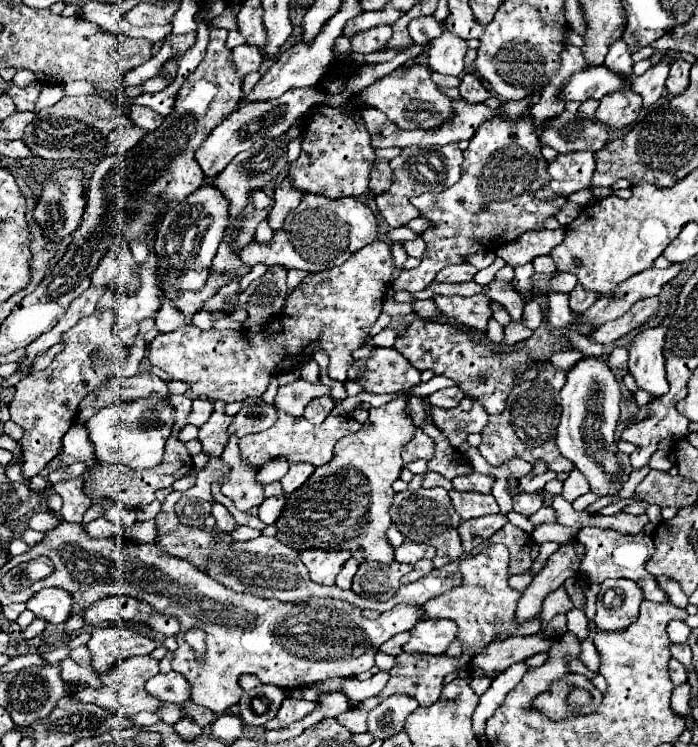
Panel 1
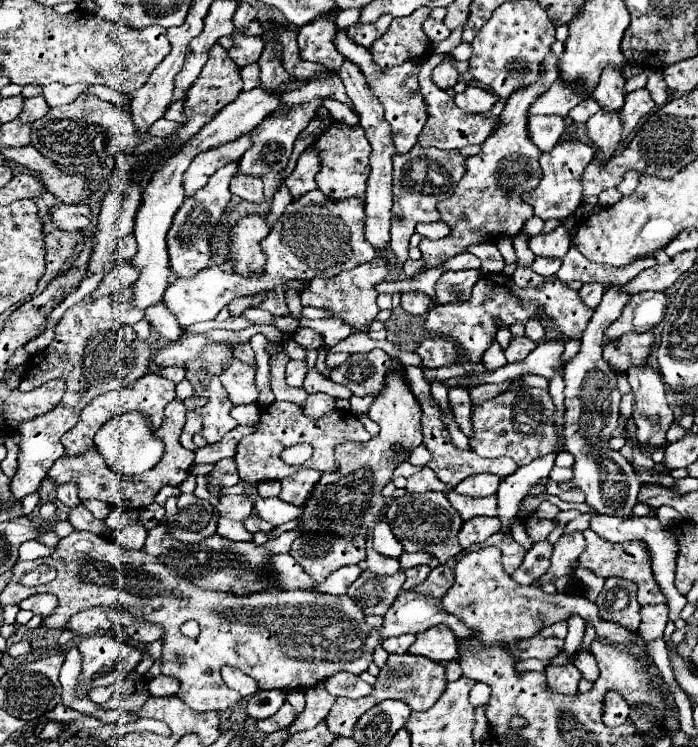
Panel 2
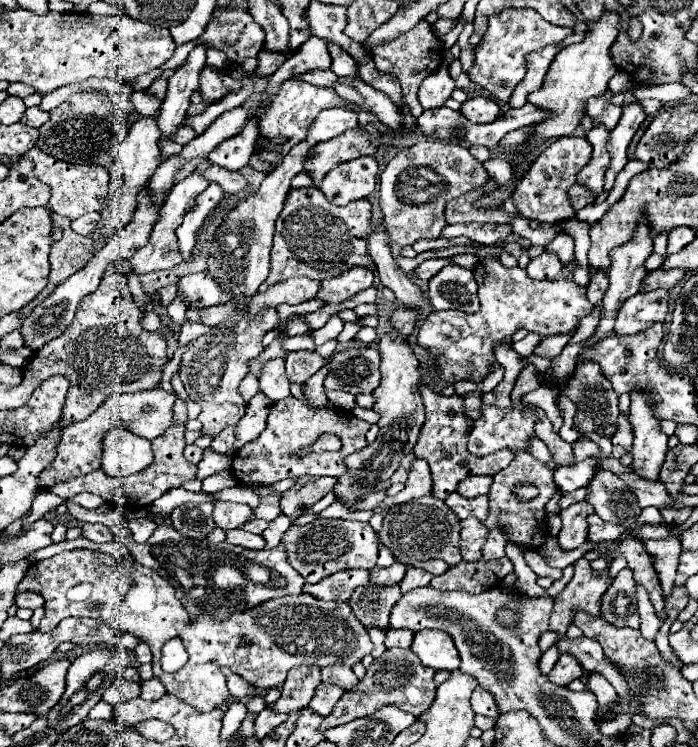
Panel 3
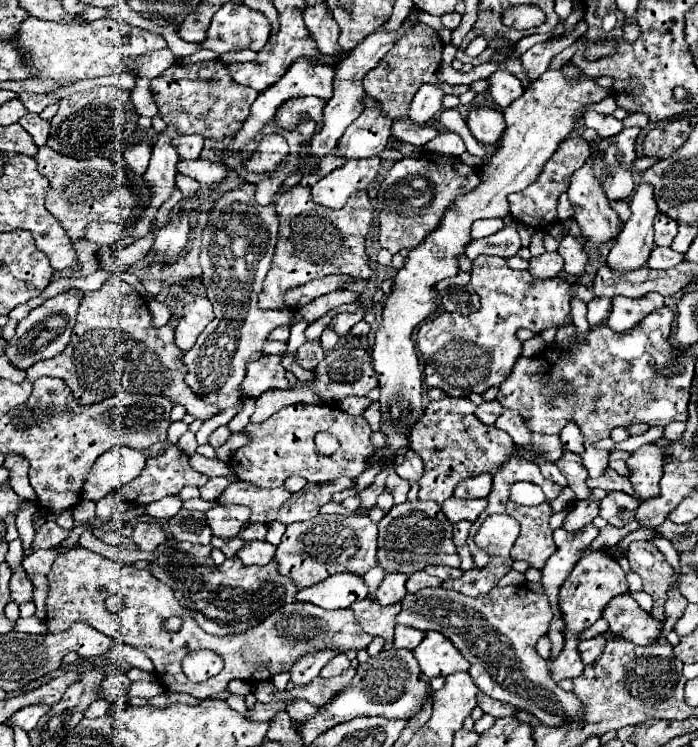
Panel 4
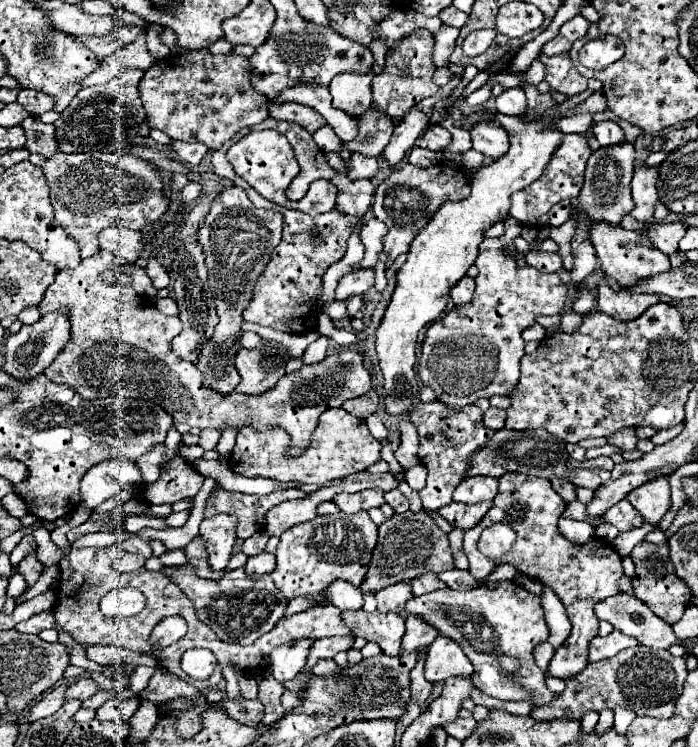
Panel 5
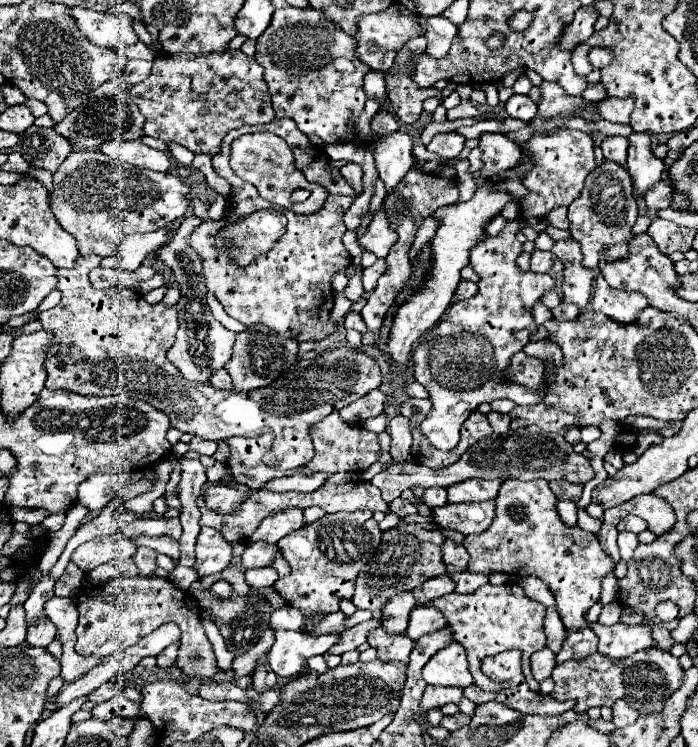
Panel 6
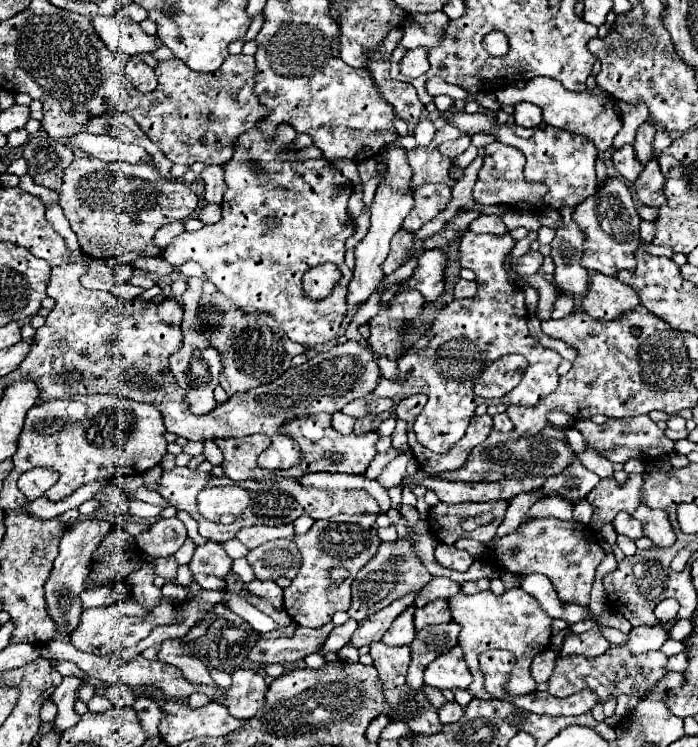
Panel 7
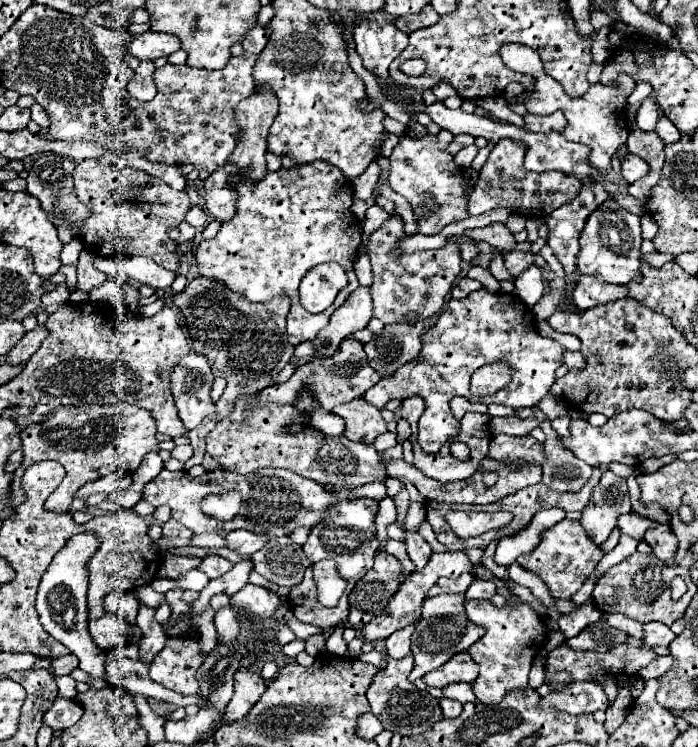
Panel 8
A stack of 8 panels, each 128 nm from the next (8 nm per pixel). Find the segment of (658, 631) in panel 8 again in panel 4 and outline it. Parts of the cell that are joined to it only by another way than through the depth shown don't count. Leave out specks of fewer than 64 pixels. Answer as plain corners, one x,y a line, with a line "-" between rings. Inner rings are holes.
608,632
606,636
596,636
596,638
580,640
580,642
578,642
578,652
580,652
584,664
594,662
594,658
598,658
598,656
602,654
602,650
604,650
604,640
606,640
608,636
614,636
614,634

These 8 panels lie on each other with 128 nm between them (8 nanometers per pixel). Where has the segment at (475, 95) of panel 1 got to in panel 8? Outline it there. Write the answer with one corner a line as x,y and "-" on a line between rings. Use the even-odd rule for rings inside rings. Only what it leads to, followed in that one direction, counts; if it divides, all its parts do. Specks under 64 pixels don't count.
500,140
490,152
486,164
480,170
478,184
468,196
468,212
484,214
492,208
508,208
526,218
546,218
554,208
572,200
580,192
582,184
572,176
560,176
560,172
526,172
524,170
524,148
514,140

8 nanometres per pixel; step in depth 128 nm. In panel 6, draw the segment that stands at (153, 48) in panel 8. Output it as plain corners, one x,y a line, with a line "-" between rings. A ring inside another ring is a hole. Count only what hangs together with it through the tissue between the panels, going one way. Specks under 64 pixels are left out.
72,6
70,16
74,18
78,30
96,46
120,46
138,42
136,32
132,30
132,18
126,14
94,12
88,8

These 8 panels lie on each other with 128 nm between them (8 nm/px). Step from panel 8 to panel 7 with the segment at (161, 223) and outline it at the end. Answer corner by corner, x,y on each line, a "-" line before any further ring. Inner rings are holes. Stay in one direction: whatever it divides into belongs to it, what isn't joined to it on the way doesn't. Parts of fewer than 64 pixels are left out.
80,156
72,160
72,164
64,170
64,180
58,196
60,206
64,208
64,216
70,220
70,228
78,236
82,254
96,260
120,256
126,252
146,252
152,256
160,254
160,250
152,244
154,232
164,224
186,220
198,208
198,196
186,182
162,178
156,168
148,168
146,164
132,166
124,162
104,162
92,156

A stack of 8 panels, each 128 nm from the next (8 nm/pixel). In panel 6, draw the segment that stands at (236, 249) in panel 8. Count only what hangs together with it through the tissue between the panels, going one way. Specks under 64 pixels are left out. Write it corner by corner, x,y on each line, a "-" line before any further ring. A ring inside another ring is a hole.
274,118
272,122
268,122
264,126
244,126
244,128
228,132
222,140
220,154
216,154
212,158
212,166
214,166
216,174
226,178
232,184
232,194
230,194
230,200
232,200
230,214
234,214
232,220
238,220
240,216
252,212
252,206
270,208
270,204
264,198
260,198
258,190
252,184
240,180
232,172
228,158
226,158
226,150
230,150
230,144
234,138
248,134
248,132
258,132
258,130
273,132
284,138
294,152
296,168
302,170
302,174
306,176
308,182
322,184
332,194
332,198
326,200
326,206
320,212
310,214
310,216
302,216
302,214
294,214
292,210
284,210
284,216
288,218
286,234
276,242
276,246
268,254
262,254
246,268
238,268
236,264
230,264
228,247
231,247
232,244
218,240
216,248
210,246
210,236
214,236
220,228
224,228
228,218
218,220
218,222
202,222
190,238
190,246
202,258
207,290
216,296
220,304
224,306
224,310
232,318
236,318
238,322
242,322
246,326
264,324
270,330
278,332
282,338
294,338
298,342
322,340
336,330
336,326
328,322
330,310
334,306
334,290
330,288
330,280
332,280
334,272
346,268
352,262
348,250
342,244
342,236
346,232
342,216
352,206
352,202
358,198
358,194
352,188
352,184
348,184
342,178
340,170
330,166
330,160
328,160
324,148
314,146
308,140
308,136
304,136
296,128
294,120

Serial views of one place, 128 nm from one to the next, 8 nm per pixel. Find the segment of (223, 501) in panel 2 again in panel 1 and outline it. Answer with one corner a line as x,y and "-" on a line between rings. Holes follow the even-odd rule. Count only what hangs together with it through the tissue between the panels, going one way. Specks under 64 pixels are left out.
230,436
222,460
226,466
230,466
226,480
222,482
222,494
226,494
236,504
236,508
244,512
260,506
264,500
264,484
256,480
258,468
252,468
240,456
238,436

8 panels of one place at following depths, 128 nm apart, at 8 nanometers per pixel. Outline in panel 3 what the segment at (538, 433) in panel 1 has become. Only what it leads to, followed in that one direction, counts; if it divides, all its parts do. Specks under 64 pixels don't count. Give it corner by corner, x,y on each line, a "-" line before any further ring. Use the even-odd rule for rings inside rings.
568,334
568,336
546,336
546,338
542,338
542,342
536,346
534,354
548,358
548,352
562,352
562,348
568,344
570,338
572,338
572,334
-
484,404
482,414
478,420
472,422
472,430
468,436
468,450
474,456
488,456
494,454
498,450
510,450
512,454
520,454
520,452
528,452
530,448
530,440
536,438
534,426
538,422
538,406
534,404
526,404
524,408
512,406
512,408
498,408
498,406
490,406

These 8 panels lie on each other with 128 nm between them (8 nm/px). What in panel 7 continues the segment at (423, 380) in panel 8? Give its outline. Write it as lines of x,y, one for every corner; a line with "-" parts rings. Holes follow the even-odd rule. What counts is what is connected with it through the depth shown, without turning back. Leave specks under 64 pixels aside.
466,230
460,240
460,264
476,274
478,292
474,298
454,300
446,304
426,334
398,360
400,380
392,382
380,378
374,394
384,398
408,398
412,394
426,394
428,404
414,422
416,438
422,446
436,454
448,452
466,432
472,414
478,404
526,404
534,406
558,386
560,354
544,348
528,332
528,310
524,302
524,290
510,280
506,272
506,256
512,252
516,240
506,232
504,236
474,234
-
504,354
522,354
528,360
530,378
522,380
510,394
502,398
480,398
474,394
474,380
480,378
484,368

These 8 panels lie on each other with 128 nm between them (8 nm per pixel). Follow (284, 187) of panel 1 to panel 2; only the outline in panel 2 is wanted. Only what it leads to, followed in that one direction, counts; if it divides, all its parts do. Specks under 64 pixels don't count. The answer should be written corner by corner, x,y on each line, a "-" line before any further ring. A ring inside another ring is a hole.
306,150
300,154
296,168
292,170
290,176
286,176
284,186
288,188
292,200
298,200
300,196
304,196
306,192
316,188
314,176
318,172
318,156
312,150

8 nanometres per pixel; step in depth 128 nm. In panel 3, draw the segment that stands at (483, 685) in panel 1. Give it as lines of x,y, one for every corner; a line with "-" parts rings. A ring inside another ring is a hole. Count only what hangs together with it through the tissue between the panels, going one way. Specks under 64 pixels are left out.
476,688
472,692
472,710
476,714
482,714
482,716
490,716
490,718
496,718
496,702
492,698
490,692
486,692
484,688

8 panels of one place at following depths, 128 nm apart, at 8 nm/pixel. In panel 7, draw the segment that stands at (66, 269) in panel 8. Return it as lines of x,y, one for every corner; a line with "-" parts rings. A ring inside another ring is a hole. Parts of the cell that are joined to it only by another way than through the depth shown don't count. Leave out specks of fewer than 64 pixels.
52,204
52,206
46,208
46,220
52,224
52,228
54,228
54,230
66,240
66,244
70,246
70,250
72,250
70,262
74,262
74,260
82,260
84,254
82,254
80,248
78,248
76,234
72,232
72,228
70,228
70,224
68,224
68,220
66,220
66,216
64,216
60,204

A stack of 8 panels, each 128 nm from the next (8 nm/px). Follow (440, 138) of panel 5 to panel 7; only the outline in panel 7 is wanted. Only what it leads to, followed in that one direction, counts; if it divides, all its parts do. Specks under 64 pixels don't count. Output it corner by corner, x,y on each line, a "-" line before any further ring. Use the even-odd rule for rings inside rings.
460,136
458,140
442,142
442,144
438,146
438,150
440,150
440,154
444,154
444,156
448,156
448,158
456,158
456,156
460,156
468,146
470,146
470,136

